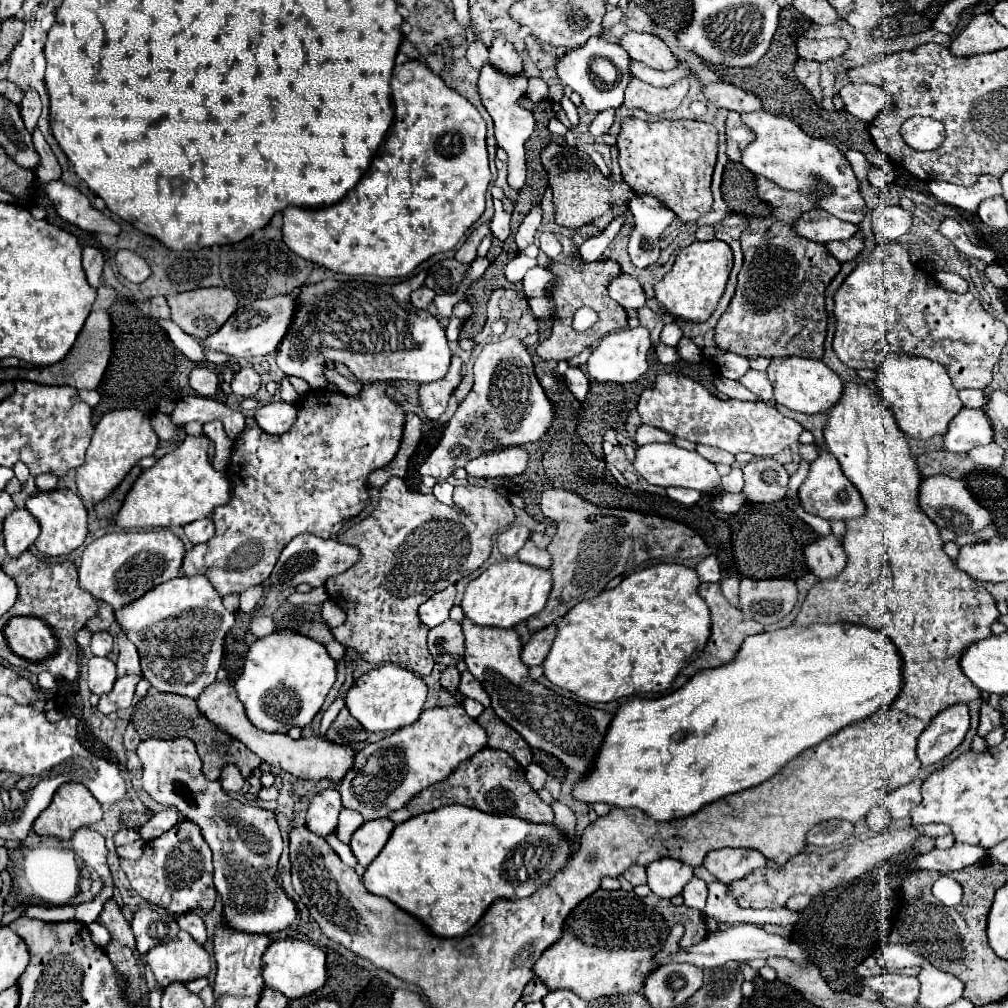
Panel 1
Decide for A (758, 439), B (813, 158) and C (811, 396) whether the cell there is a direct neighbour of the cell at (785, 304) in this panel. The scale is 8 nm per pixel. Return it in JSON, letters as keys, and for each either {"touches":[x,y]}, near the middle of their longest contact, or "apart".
{"A":"apart","B":{"touches":[789,190]},"C":{"touches":[796,355]}}

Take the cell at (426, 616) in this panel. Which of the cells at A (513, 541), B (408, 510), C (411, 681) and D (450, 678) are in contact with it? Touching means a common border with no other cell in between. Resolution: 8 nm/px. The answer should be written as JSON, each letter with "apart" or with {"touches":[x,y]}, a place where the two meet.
{"A":"apart","B":{"touches":[425,601]},"C":"apart","D":"apart"}

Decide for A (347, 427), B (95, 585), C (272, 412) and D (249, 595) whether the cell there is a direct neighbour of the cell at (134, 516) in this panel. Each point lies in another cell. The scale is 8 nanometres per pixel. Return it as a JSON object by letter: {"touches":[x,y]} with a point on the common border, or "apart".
{"A":{"touches":[230,493]},"B":{"touches":[143,529]},"C":"apart","D":"apart"}

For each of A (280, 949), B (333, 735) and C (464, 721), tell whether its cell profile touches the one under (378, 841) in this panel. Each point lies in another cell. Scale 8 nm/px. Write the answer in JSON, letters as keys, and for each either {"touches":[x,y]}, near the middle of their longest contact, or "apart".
{"A":"apart","B":"apart","C":{"touches":[377,819]}}

